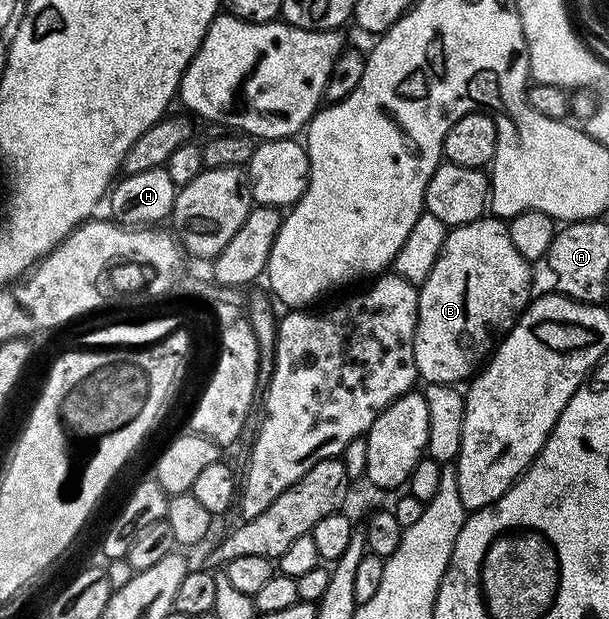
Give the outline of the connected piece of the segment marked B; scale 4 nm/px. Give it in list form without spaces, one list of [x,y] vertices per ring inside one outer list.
[[[481,217],[447,232],[429,276],[418,287],[420,308],[414,333],[414,361],[416,374],[425,384],[460,385],[463,379],[471,380],[481,370],[493,350],[494,340],[507,332],[533,298],[532,267],[533,264],[514,249],[508,224],[501,218]]]

